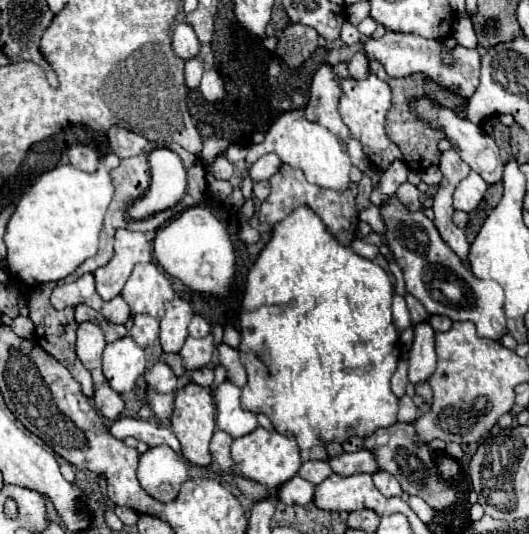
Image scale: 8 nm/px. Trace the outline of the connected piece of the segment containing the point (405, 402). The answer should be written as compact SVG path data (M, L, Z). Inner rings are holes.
M408 395L400 397L400 411L398 411L398 421L404 421L404 423L414 423L414 421L416 421L416 413L418 413L418 409L416 409L414 401L412 401Z

